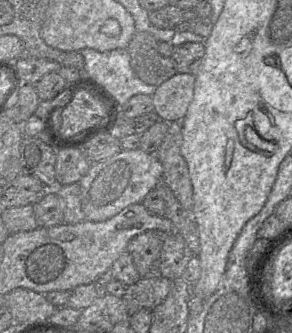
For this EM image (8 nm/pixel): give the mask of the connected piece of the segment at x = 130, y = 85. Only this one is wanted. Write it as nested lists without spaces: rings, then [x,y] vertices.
[[[83,49],[80,53],[84,58],[84,75],[103,85],[120,105],[137,94],[153,96],[157,89],[137,77],[131,67],[127,49],[108,52]]]

